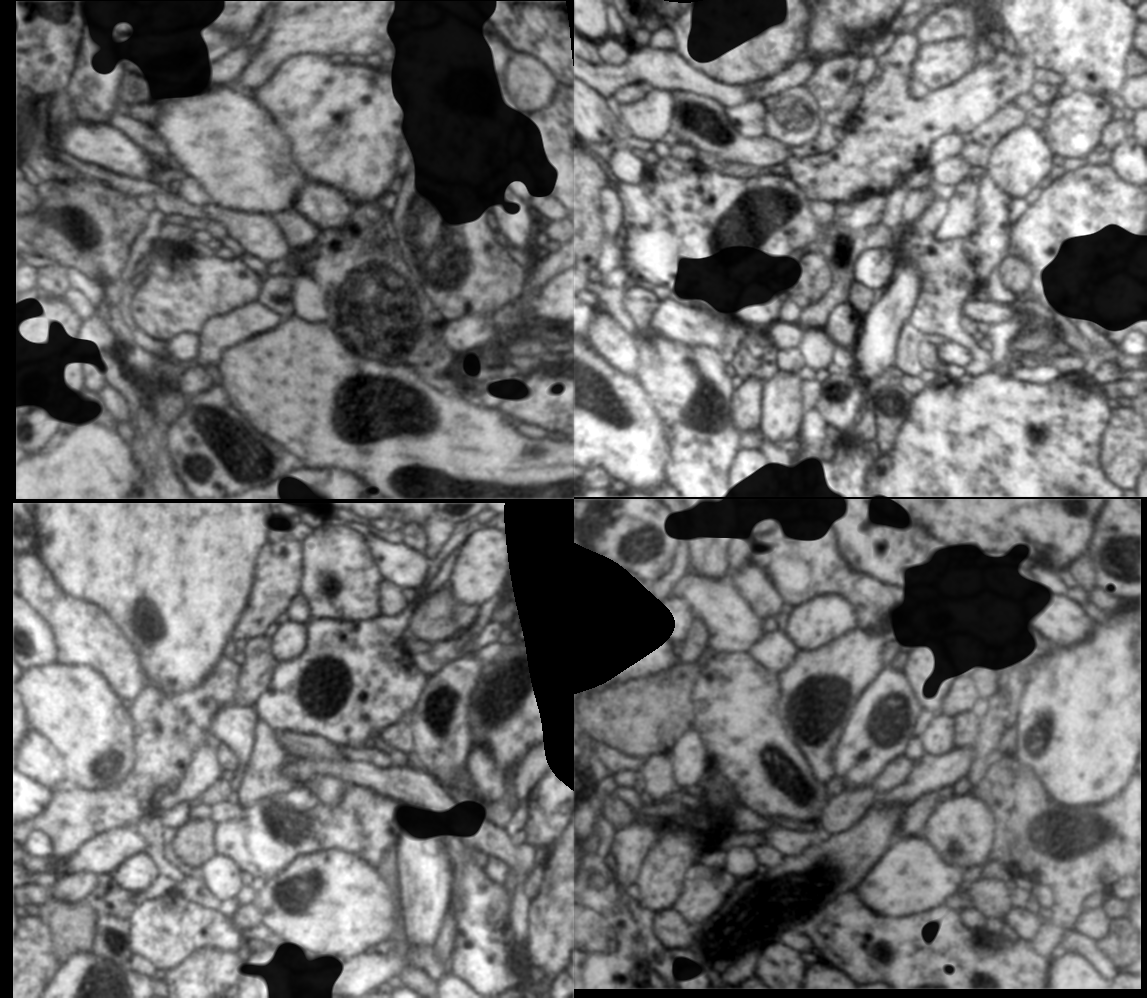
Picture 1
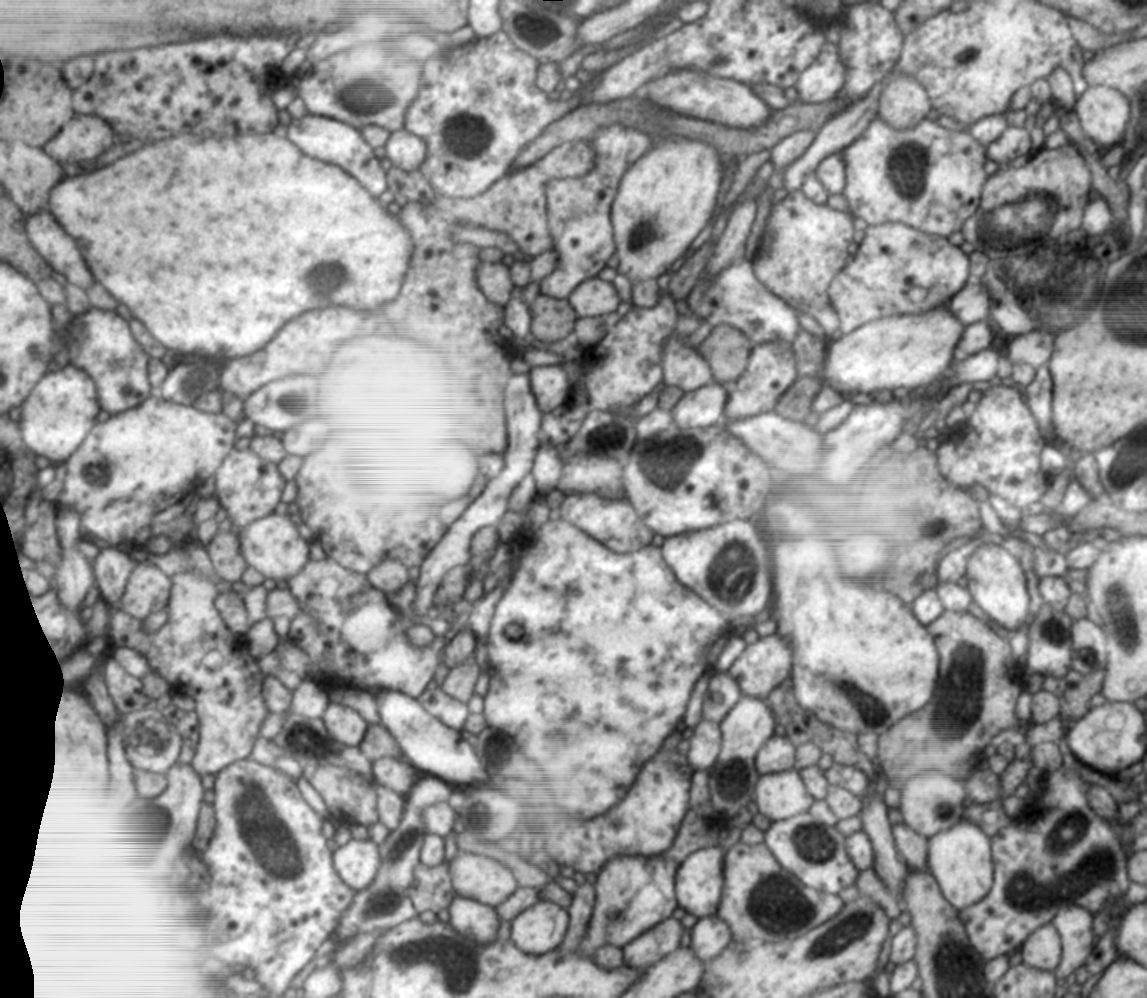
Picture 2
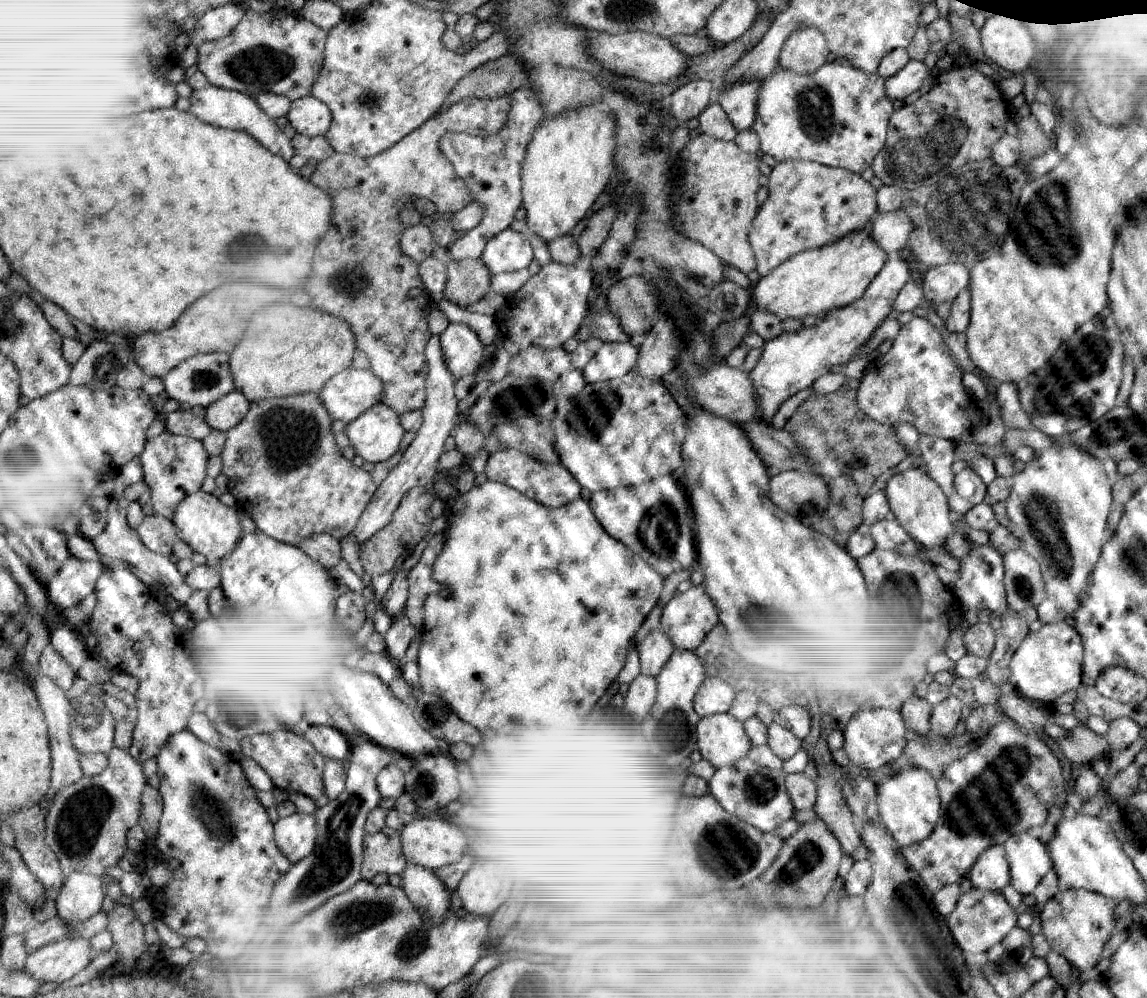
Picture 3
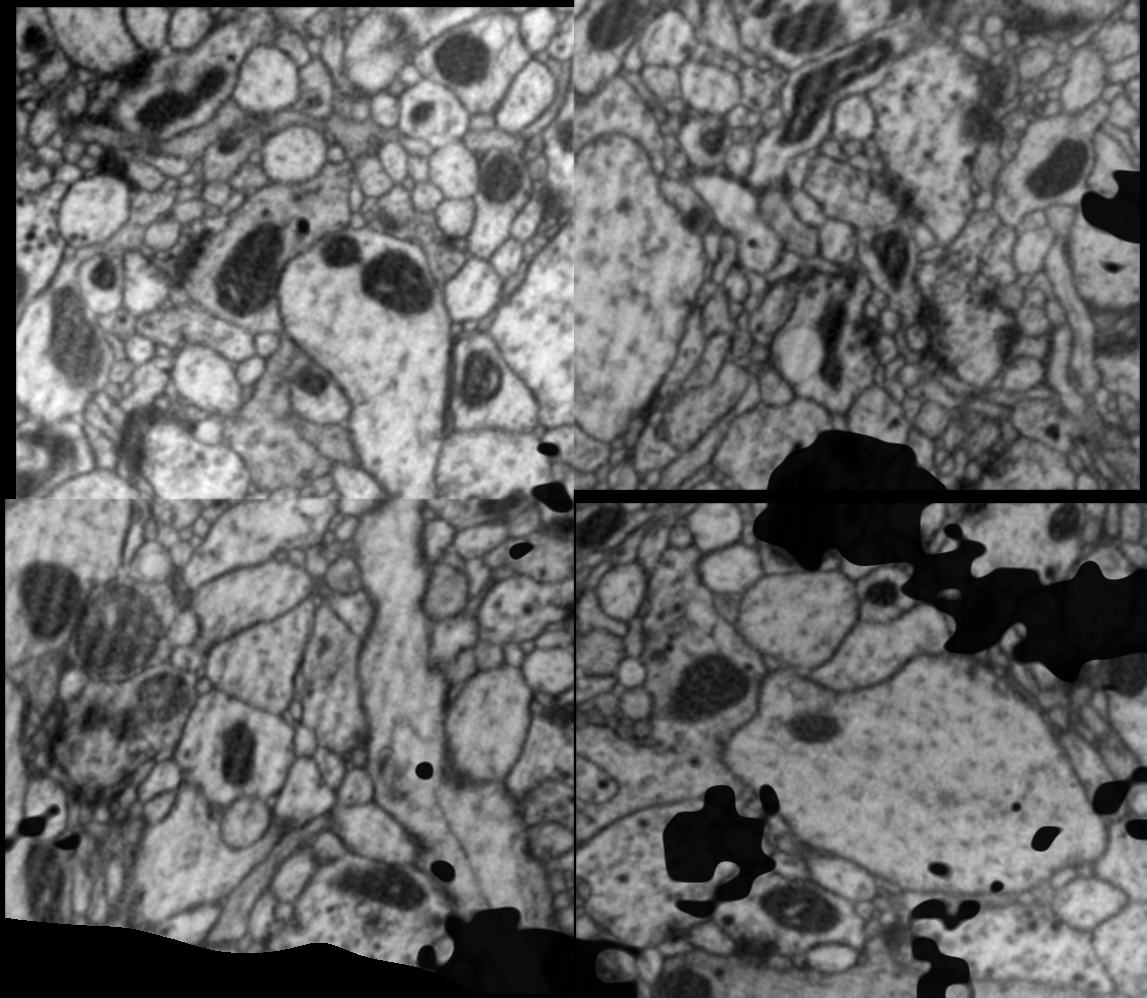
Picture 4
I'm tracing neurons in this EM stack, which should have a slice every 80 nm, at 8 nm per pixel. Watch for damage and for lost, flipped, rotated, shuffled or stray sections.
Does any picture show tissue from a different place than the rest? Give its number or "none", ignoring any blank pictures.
none

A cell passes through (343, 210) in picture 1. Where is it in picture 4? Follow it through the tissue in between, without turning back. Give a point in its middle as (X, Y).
(184, 629)

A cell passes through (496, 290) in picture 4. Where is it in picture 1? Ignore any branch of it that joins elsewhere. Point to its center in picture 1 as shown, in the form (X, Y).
(1065, 622)

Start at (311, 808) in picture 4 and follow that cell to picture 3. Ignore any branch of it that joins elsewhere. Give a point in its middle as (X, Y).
(738, 100)

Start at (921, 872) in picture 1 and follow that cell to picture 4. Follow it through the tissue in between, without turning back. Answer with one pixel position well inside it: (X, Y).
(269, 81)

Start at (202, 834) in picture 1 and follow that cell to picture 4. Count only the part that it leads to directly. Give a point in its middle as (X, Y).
(595, 653)

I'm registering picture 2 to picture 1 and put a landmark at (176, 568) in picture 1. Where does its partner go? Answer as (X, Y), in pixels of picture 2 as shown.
(286, 236)

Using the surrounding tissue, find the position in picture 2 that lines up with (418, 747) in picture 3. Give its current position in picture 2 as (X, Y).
(478, 786)

